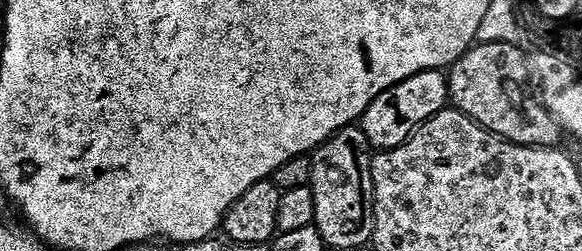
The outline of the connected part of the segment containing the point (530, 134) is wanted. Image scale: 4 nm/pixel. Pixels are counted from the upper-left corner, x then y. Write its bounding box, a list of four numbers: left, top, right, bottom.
[449,41,561,147]

